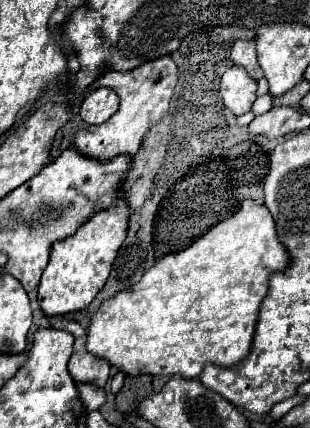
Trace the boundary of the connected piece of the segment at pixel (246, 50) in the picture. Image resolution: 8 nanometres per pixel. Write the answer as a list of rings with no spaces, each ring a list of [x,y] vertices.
[[[255,38],[235,42],[235,46],[231,48],[231,60],[233,60],[233,64],[243,66],[251,78],[259,80],[259,78],[263,78],[263,70],[257,62],[257,48],[255,46],[257,46]]]

